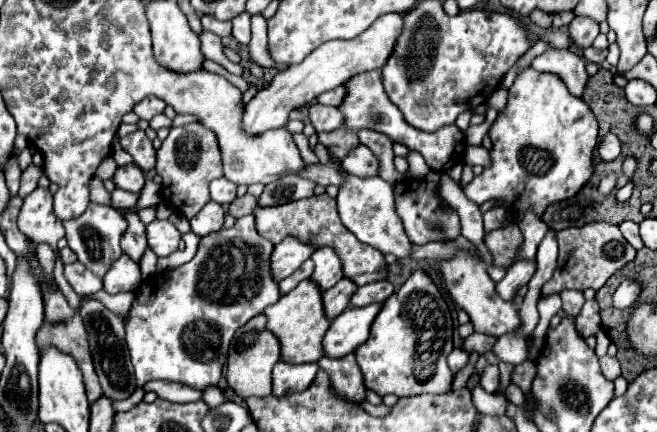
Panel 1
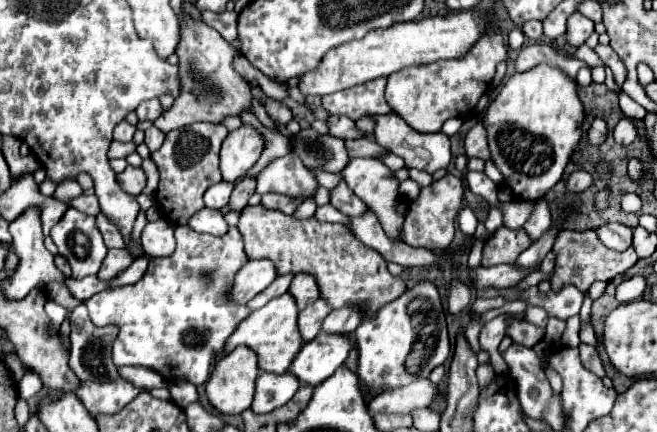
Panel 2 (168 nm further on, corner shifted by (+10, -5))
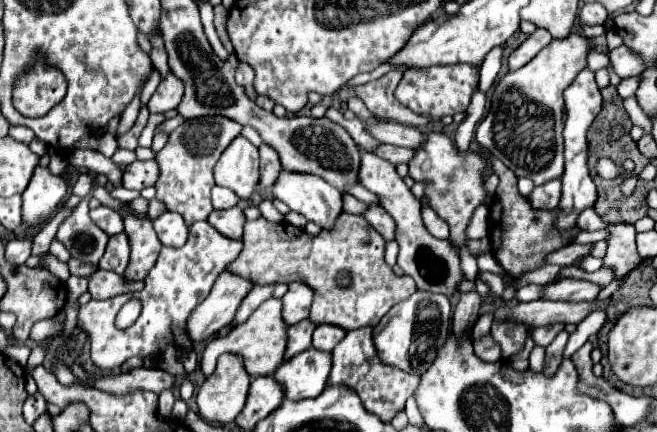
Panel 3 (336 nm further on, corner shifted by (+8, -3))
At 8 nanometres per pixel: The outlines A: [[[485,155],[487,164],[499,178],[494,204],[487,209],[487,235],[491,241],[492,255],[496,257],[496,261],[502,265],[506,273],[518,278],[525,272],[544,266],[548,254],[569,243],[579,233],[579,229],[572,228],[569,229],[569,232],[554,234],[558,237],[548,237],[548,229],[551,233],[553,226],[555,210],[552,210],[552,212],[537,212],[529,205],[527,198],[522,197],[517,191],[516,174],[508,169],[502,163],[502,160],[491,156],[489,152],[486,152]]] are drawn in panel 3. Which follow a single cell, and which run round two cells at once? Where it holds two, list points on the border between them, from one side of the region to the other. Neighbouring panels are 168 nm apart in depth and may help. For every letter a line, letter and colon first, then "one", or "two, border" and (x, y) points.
A: one

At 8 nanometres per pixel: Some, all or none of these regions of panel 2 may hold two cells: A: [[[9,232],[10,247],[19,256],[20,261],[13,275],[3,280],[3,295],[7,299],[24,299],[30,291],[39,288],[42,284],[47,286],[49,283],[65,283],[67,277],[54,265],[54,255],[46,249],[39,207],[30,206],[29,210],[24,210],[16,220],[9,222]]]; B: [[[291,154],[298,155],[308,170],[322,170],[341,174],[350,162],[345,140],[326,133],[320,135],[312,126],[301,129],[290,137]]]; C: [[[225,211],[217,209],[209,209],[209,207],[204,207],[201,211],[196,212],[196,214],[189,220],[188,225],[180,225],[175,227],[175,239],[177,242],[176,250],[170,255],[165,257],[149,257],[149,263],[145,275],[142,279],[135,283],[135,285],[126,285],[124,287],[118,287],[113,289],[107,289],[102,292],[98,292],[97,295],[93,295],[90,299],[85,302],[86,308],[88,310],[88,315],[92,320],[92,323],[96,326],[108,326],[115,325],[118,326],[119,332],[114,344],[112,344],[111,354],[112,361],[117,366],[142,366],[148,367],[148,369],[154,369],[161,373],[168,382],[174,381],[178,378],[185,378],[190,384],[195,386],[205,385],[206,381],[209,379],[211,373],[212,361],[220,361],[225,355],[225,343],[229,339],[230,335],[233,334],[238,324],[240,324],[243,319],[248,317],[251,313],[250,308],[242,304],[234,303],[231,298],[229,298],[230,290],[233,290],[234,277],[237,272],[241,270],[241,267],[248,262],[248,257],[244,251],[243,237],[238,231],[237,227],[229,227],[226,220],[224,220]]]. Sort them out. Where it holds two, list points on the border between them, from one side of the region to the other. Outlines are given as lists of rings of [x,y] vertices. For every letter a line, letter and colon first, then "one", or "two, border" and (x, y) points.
A: one
B: one
C: two, border (188, 224), (194, 231), (198, 230), (216, 235), (223, 234), (229, 227)

